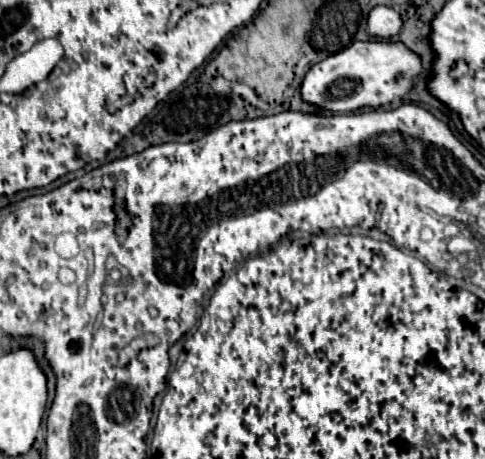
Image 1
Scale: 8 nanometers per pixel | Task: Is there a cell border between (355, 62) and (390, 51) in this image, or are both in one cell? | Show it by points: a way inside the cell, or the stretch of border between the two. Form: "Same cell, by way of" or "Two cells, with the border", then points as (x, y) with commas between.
Same cell, by way of (372, 61)

